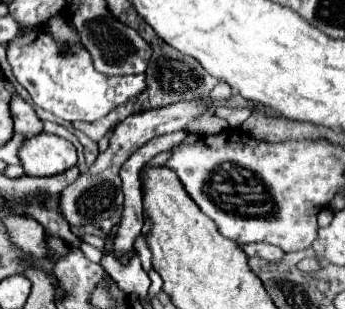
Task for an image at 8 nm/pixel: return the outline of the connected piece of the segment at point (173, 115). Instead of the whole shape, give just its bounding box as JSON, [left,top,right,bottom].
[59,101,205,227]

